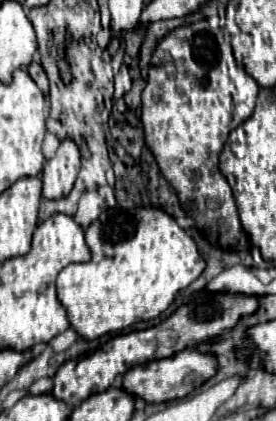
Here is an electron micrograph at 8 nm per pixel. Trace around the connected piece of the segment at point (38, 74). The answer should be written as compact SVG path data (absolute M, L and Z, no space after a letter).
M31 63L27 71L29 71L31 79L37 83L37 87L43 91L43 95L47 97L47 95L49 95L49 81L47 81L47 75L45 75L43 67L41 67L39 63Z

